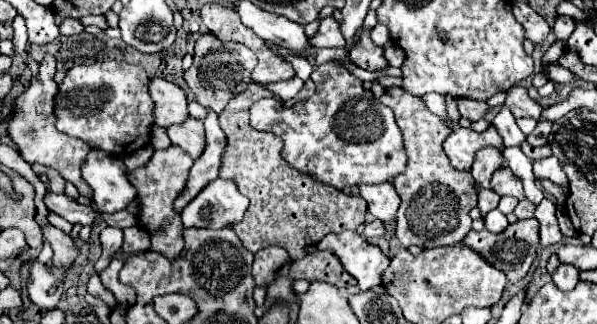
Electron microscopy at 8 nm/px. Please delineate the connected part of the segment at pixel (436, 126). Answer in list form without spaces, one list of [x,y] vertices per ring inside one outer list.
[[[389,88],[379,100],[395,112],[409,158],[405,172],[393,180],[393,186],[401,196],[395,230],[397,240],[405,248],[413,244],[419,248],[437,248],[461,242],[471,230],[469,210],[477,206],[477,192],[473,188],[473,176],[453,170],[451,162],[445,158],[441,144],[443,138],[449,136],[449,128],[439,116],[429,112],[419,96],[413,96],[403,88]]]

